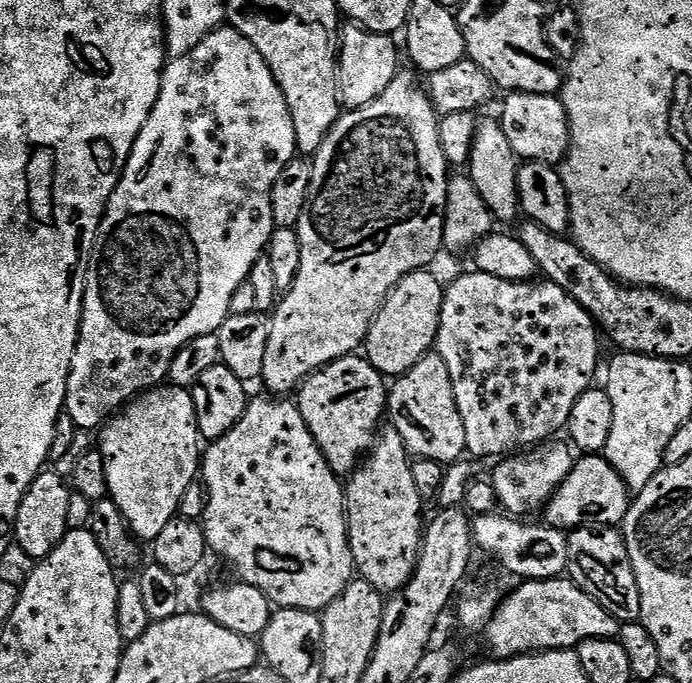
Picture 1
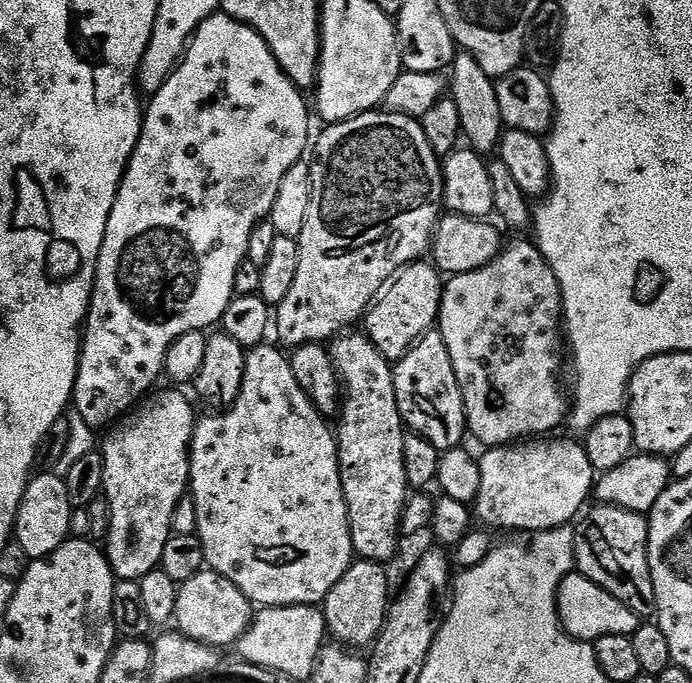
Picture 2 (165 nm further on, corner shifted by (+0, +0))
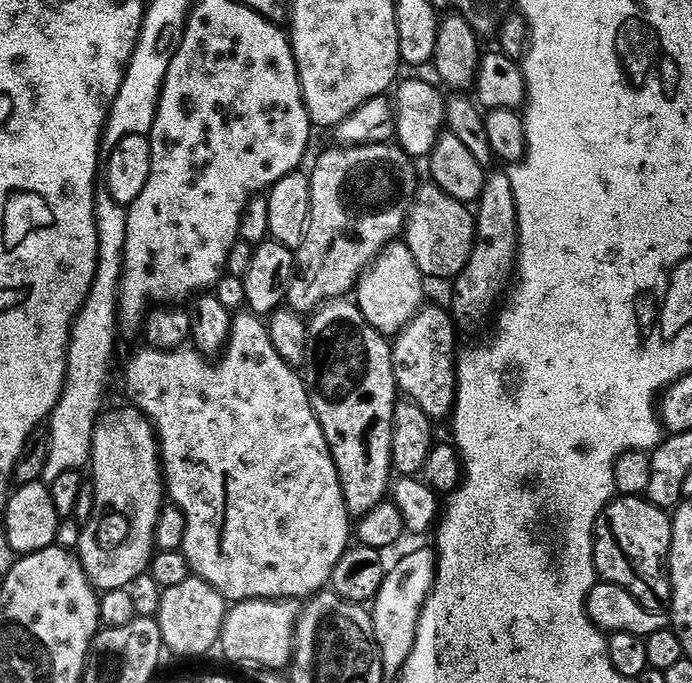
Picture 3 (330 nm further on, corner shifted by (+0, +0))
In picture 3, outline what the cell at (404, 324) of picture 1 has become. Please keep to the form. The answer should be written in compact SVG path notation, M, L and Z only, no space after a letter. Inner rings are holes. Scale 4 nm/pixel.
M393 242L380 251L368 271L360 277L354 289L354 302L371 328L392 338L425 307L424 284L426 277L418 270L418 262L414 262L414 254L410 254L407 243Z

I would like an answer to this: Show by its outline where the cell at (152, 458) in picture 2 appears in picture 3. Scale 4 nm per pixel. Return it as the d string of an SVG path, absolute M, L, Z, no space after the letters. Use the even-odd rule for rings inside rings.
M127 406L128 408L116 408L113 412L105 411L96 421L96 427L93 430L92 454L90 461L90 469L92 468L92 480L90 476L90 487L92 489L92 517L84 523L80 529L80 544L78 547L78 555L80 564L86 570L86 574L90 578L93 588L101 593L110 590L118 590L119 588L127 588L130 582L134 582L134 578L145 575L149 571L152 563L152 557L157 551L156 546L156 527L158 526L158 518L160 512L164 509L166 503L166 485L164 482L164 470L160 458L160 441L156 435L156 428L152 425L152 421L135 406Z

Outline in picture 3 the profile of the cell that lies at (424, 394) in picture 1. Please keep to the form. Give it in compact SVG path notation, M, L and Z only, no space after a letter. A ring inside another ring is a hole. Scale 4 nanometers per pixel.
M425 306L402 329L392 344L392 365L396 387L404 392L434 422L447 421L456 406L456 369L458 367L456 328L449 309Z

